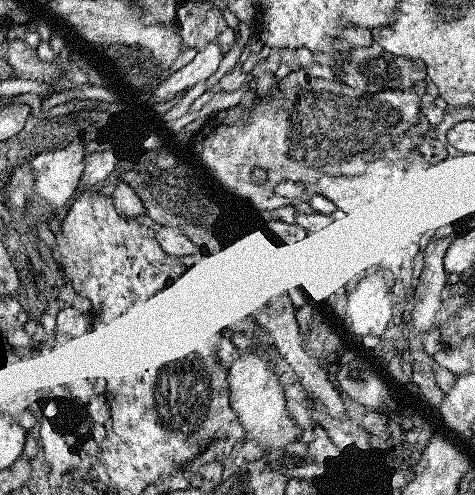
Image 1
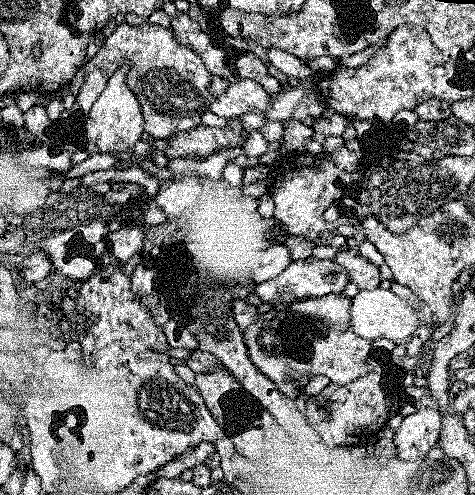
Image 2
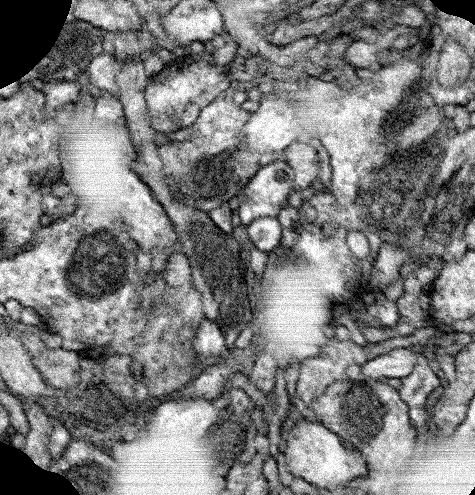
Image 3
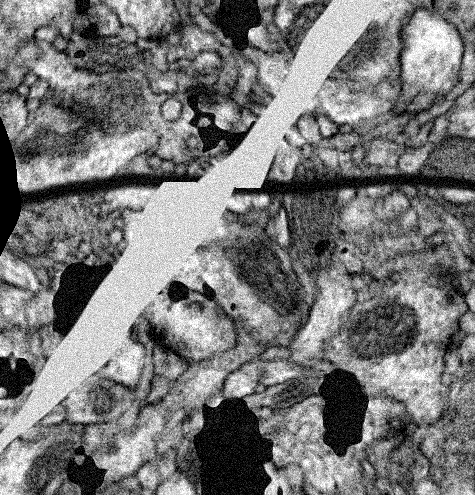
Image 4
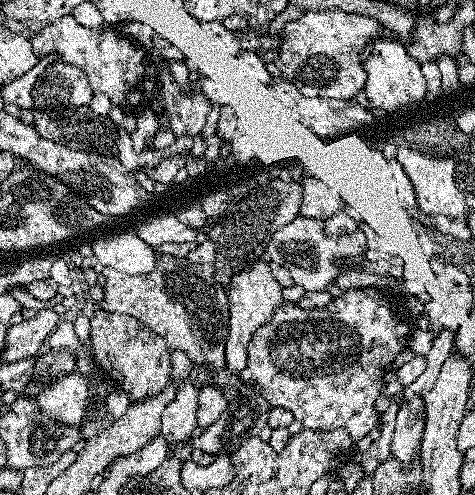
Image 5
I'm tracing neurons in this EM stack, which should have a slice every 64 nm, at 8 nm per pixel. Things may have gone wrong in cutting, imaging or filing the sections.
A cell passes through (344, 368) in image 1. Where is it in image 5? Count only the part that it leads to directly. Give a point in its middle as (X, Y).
(131, 356)

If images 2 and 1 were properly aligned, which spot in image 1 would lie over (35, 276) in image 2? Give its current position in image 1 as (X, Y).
(12, 214)

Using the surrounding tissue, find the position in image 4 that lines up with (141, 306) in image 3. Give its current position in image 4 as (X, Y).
(392, 269)

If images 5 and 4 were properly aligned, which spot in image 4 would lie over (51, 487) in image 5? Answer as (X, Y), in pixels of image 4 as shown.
(114, 447)

